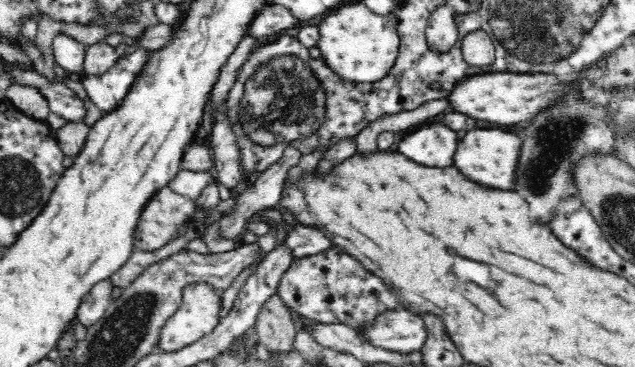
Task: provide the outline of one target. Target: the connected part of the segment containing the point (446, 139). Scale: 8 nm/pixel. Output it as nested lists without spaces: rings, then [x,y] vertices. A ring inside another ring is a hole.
[[[436,124],[420,128],[418,132],[406,136],[398,150],[406,158],[410,158],[416,164],[428,166],[428,168],[448,168],[454,166],[454,154],[458,150],[458,132]]]

